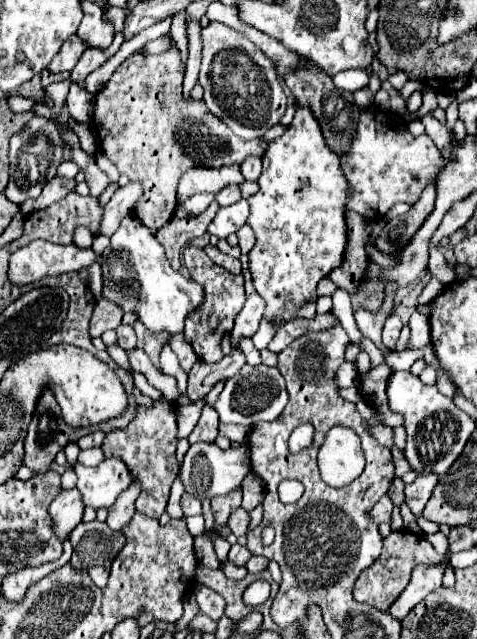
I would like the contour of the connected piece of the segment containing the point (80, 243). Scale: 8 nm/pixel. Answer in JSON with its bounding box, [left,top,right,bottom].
[74,226,93,248]

